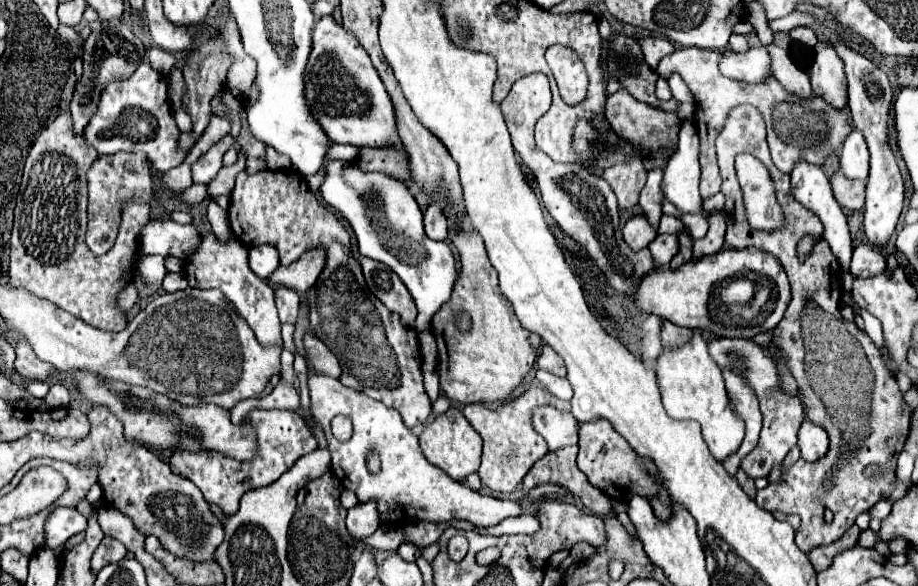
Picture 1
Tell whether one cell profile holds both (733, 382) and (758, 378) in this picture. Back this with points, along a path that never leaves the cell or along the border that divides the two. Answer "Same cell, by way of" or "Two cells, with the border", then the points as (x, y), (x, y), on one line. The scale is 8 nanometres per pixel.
Two cells, with the border (722, 370), (733, 370), (734, 373), (748, 380), (748, 383), (758, 394), (759, 408), (763, 415), (763, 427), (758, 444), (741, 462)

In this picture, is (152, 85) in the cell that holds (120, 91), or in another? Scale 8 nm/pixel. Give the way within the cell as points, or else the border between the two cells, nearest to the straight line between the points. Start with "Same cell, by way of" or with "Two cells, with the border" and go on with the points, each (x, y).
Same cell, by way of (136, 84)

